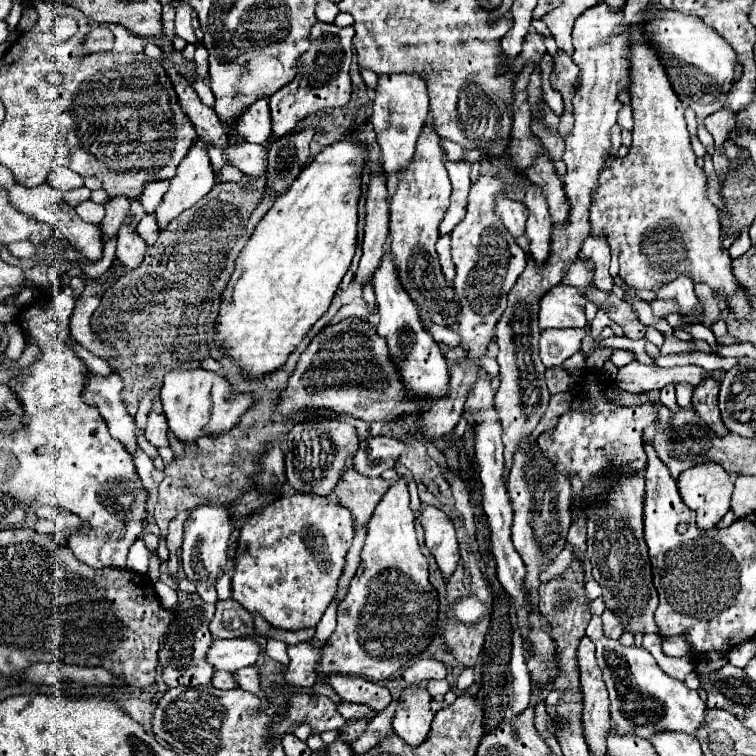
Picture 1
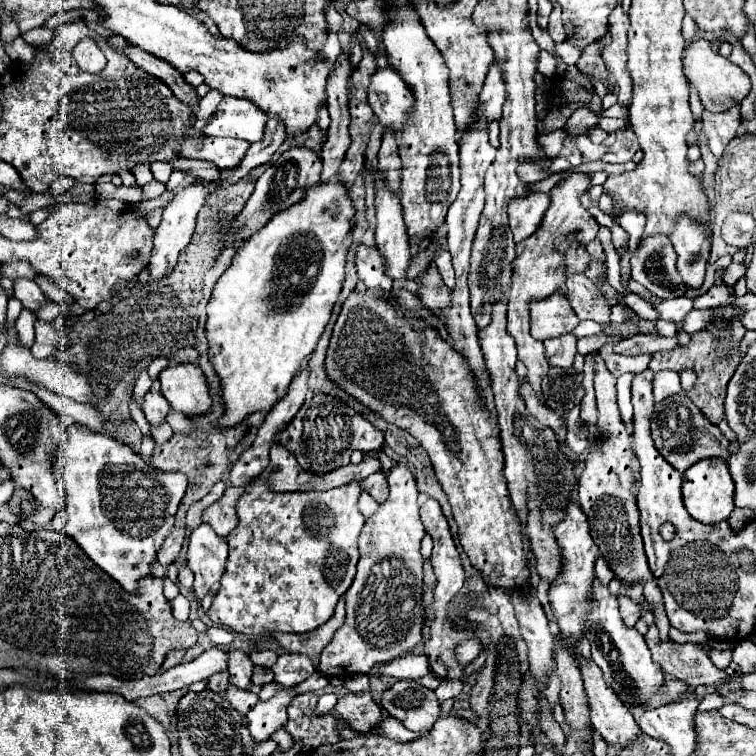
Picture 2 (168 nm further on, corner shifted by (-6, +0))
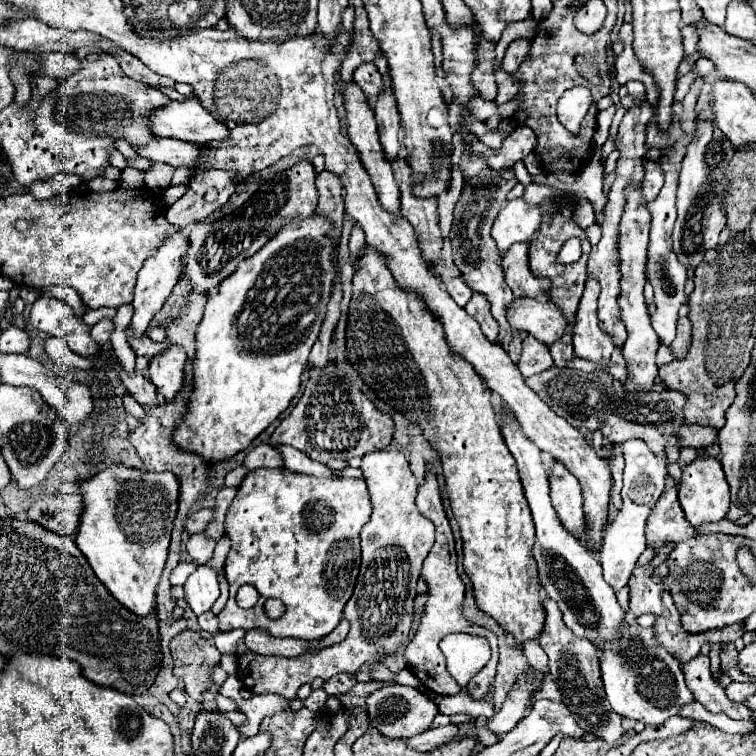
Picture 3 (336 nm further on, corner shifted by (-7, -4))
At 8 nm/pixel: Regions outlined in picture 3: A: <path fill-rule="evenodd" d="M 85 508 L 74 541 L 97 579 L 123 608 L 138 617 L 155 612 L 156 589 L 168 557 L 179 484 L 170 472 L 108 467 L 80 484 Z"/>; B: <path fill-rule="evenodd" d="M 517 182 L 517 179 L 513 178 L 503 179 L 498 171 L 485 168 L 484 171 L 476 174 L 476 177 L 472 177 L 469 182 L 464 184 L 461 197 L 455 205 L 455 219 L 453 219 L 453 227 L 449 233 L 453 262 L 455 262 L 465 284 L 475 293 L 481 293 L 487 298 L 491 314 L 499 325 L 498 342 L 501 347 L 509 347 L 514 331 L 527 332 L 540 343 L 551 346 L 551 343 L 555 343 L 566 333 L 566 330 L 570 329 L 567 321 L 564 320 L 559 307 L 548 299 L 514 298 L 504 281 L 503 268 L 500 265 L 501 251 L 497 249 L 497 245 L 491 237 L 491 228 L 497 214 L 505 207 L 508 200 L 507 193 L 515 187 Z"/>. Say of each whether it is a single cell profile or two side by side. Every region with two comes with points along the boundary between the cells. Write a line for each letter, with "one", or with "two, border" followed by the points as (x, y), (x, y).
A: one
B: two, border (514, 298), (507, 305), (505, 316), (509, 326), (514, 330)

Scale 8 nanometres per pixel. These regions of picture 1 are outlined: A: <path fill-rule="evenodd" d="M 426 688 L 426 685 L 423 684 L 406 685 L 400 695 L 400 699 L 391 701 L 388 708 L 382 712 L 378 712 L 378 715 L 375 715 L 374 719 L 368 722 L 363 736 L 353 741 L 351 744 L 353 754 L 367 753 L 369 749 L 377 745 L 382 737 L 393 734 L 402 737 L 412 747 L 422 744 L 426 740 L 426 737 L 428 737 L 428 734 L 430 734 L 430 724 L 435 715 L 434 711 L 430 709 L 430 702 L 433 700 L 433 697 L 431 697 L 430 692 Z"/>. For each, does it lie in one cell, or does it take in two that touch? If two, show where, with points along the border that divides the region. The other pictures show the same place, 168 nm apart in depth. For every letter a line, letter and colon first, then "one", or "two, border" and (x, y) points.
A: two, border (397, 701), (391, 720), (393, 733)

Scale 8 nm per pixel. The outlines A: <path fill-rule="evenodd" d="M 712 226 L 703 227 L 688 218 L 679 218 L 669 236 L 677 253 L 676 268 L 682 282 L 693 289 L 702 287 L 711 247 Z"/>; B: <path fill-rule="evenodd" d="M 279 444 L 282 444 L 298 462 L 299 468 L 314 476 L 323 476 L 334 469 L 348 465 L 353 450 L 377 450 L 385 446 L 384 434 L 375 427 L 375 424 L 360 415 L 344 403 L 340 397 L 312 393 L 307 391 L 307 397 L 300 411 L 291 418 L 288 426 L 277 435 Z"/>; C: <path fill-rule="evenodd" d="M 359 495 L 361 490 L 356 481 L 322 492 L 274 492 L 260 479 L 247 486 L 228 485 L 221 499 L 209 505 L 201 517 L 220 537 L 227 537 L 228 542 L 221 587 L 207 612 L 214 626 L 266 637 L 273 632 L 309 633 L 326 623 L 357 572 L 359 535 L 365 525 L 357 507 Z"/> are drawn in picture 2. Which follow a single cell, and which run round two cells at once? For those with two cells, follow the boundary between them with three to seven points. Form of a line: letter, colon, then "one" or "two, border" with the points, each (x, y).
A: one
B: one
C: two, border (247, 486), (236, 503), (238, 522), (227, 536)

